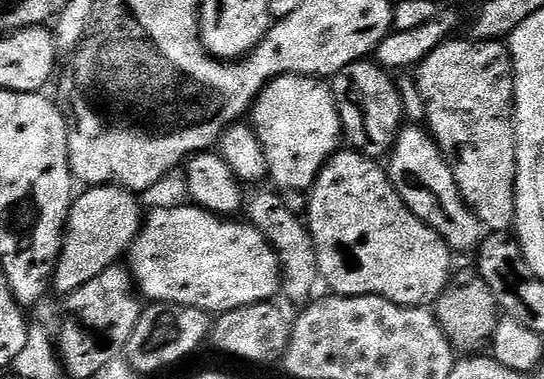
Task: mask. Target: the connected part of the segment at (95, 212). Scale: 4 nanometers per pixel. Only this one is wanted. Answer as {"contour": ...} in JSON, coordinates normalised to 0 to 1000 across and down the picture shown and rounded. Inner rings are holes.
{"contour":[[[176,485],[156,507],[134,538],[129,559],[121,615],[116,620],[116,652],[107,689],[101,694],[103,749],[99,755],[112,765],[118,781],[132,773],[134,765],[165,741],[169,728],[182,723],[219,683],[221,660],[233,662],[248,639],[252,617],[261,604],[261,565],[257,575],[259,528],[248,509],[243,509],[221,485]]]}

